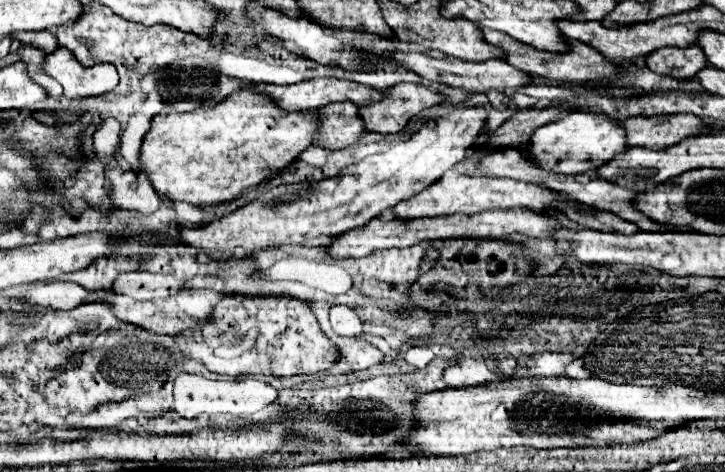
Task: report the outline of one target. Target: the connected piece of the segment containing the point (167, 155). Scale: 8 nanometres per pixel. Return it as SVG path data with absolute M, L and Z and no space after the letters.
M242 88L238 94L232 94L224 102L216 106L198 106L188 114L168 114L168 116L154 116L150 130L144 136L140 146L140 164L138 172L146 174L152 188L168 198L180 200L194 206L210 206L218 202L236 200L236 196L250 188L258 186L260 182L268 180L274 172L284 170L300 150L304 150L312 138L316 136L316 112L284 112L278 108L270 98Z

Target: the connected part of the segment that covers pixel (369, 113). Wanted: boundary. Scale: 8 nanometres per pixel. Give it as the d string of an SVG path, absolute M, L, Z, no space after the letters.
M400 82L382 92L384 98L380 102L360 108L360 118L364 118L368 132L398 134L414 114L444 102L444 96L430 92L422 84Z

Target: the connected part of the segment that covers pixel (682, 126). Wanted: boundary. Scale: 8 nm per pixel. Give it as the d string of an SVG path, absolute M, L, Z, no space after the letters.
M668 114L668 116L634 116L622 120L628 134L628 146L642 146L660 150L674 146L674 142L704 132L700 118L692 114Z

